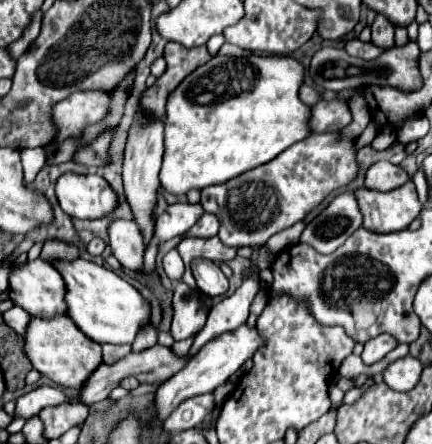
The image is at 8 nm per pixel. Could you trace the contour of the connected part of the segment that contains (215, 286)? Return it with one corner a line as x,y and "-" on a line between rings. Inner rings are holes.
195,259
191,263
191,271
193,271
193,277
197,281
197,287
205,295
223,295
229,287
227,277
219,269
219,265
209,261
209,259

